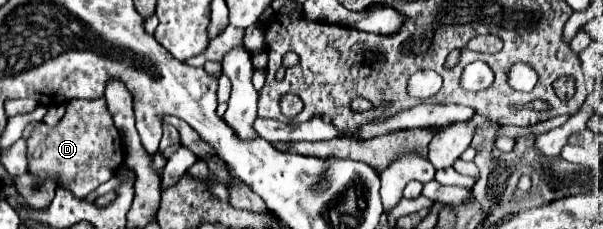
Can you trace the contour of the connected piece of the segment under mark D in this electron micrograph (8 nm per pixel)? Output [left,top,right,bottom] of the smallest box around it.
[28,100,124,198]

